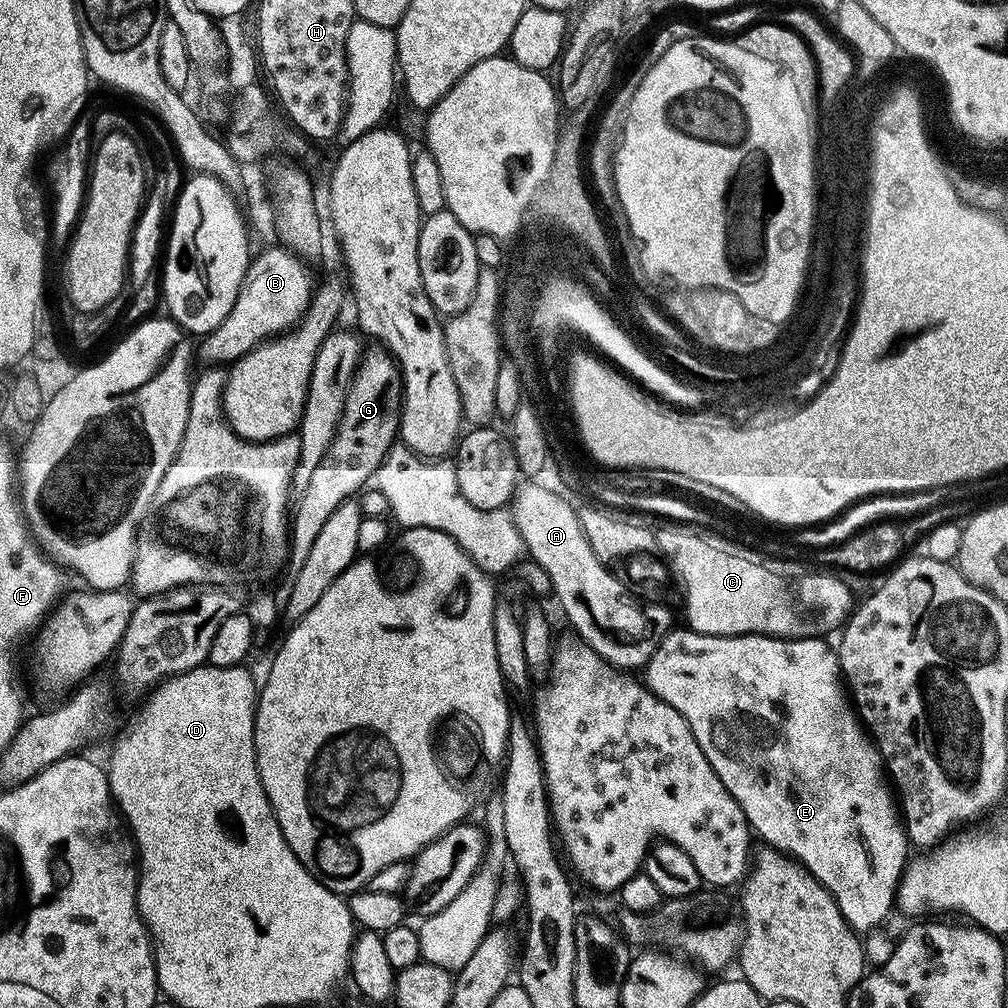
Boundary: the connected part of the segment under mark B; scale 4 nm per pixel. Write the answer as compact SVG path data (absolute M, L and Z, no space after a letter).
M283 246L268 248L251 257L238 298L230 314L198 344L198 360L204 366L228 366L257 344L275 338L300 323L314 295L314 283L308 277L309 265Z

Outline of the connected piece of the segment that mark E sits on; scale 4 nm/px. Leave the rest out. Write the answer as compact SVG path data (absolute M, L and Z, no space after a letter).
M687 626L673 627L671 632L665 633L659 646L654 650L647 667L643 669L642 679L648 689L662 702L674 706L682 718L690 726L694 738L698 738L698 746L702 746L702 754L706 754L706 762L718 774L722 786L730 790L734 802L746 814L748 826L757 837L764 839L763 843L770 848L776 848L785 856L797 860L799 864L838 902L838 910L846 918L846 922L855 928L857 933L865 934L871 928L876 928L888 916L888 911L893 911L896 899L896 887L900 885L900 875L910 859L910 845L908 834L902 823L902 813L898 807L897 797L890 787L889 777L880 752L872 743L861 719L856 715L850 703L849 693L842 683L840 674L840 661L837 653L832 652L824 645L823 639L795 639L785 640L779 636L707 636L698 634Z

